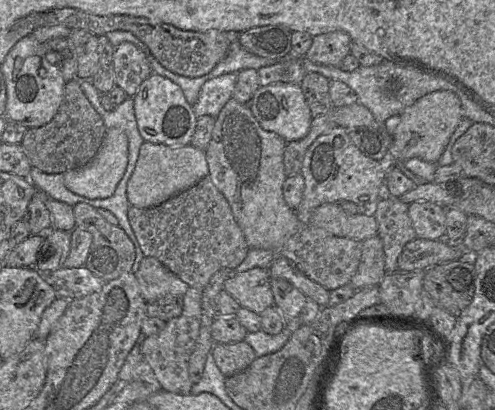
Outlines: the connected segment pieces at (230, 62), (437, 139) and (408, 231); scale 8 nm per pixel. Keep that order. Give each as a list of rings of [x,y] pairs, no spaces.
[[[229,31],[227,38],[230,41],[230,46],[226,57],[220,61],[207,77],[214,77],[218,74],[238,73],[244,69],[260,69],[269,66],[278,60],[271,60],[252,54],[243,49],[239,43],[240,32]]]
[[[450,90],[432,92],[417,100],[400,114],[401,121],[391,136],[388,162],[406,161],[419,158],[426,162],[436,162],[442,156],[451,135],[463,119],[459,96]]]
[[[383,195],[377,202],[375,219],[383,241],[386,273],[398,270],[398,258],[407,243],[417,238],[408,206],[400,198]]]

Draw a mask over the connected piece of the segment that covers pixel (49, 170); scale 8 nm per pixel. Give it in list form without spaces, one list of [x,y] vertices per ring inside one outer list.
[[[80,80],[68,81],[64,98],[53,119],[38,128],[28,128],[21,143],[33,168],[47,174],[66,173],[88,165],[99,152],[107,127],[80,86]]]

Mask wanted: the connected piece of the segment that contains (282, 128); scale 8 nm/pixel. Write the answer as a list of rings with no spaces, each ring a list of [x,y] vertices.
[[[293,83],[260,86],[253,95],[250,109],[264,130],[278,134],[287,143],[304,138],[313,119],[301,86]]]

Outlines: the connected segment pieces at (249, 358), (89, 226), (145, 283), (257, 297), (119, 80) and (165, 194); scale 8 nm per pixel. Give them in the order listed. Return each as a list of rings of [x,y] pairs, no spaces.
[[[244,340],[234,343],[215,343],[212,353],[225,377],[246,369],[256,358],[254,349]]]
[[[78,203],[73,206],[77,227],[88,231],[92,235],[92,244],[85,263],[85,267],[103,282],[117,279],[125,272],[130,272],[135,261],[135,247],[127,234],[119,227],[108,223],[96,208]]]
[[[144,256],[135,275],[141,294],[147,303],[166,295],[183,297],[190,288],[154,257]]]
[[[255,267],[230,275],[225,281],[223,289],[241,307],[262,314],[266,309],[274,306],[274,296],[270,283],[271,277],[268,269]]]
[[[123,42],[114,51],[116,86],[134,97],[141,83],[152,73],[145,54],[131,42]]]
[[[145,141],[127,184],[127,198],[131,206],[149,209],[166,202],[173,196],[191,188],[209,175],[205,151],[192,145],[167,146]]]

